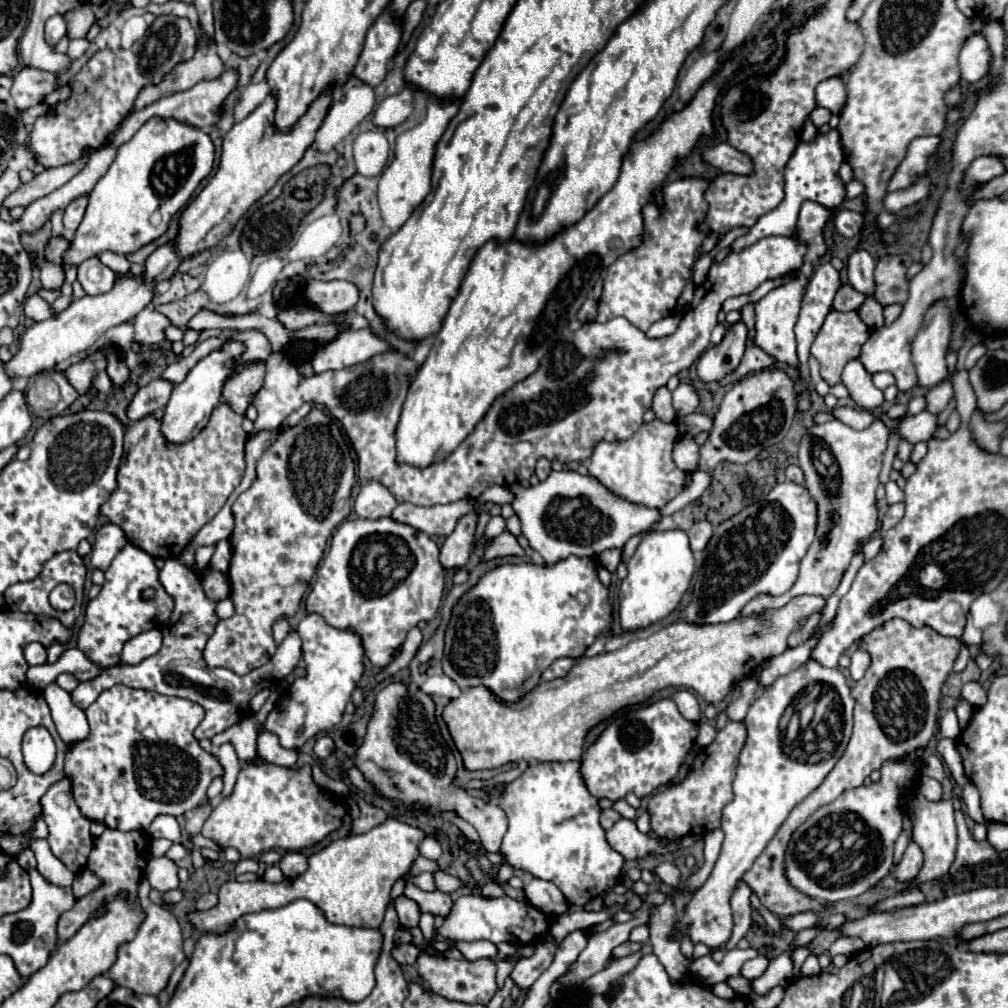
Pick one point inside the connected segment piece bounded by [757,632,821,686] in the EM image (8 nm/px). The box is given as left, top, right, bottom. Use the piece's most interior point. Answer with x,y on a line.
790,659

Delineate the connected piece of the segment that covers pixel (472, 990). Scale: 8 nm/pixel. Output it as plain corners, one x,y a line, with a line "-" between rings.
419,928
409,930
413,936
413,944
421,950
417,958
417,970
425,984
429,984
431,992
453,1000
453,1002
465,1002
465,1004
481,1004
487,1006
487,1002
495,996
497,988
497,962
491,958
479,958
479,960
467,960
457,948
447,950
433,950

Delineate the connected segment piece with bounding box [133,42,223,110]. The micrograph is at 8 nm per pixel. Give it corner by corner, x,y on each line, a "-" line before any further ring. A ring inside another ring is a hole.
197,42
195,56
189,62
179,64
175,68
175,72
171,72
171,76
167,76
167,80
163,80
163,84
143,88
143,92
135,100
133,110
149,106
151,102
155,102
163,96
169,96
173,92
187,90
201,80
213,80
221,72
223,72
223,62
219,60
219,56
215,52
215,42
207,42
207,44

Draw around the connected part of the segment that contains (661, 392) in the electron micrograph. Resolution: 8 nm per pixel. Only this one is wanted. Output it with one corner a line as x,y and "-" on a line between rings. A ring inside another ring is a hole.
667,386
659,388
653,396
653,406
651,410
655,412
655,416
663,422
675,422
677,420
677,414
673,410
673,404
671,404
671,390

